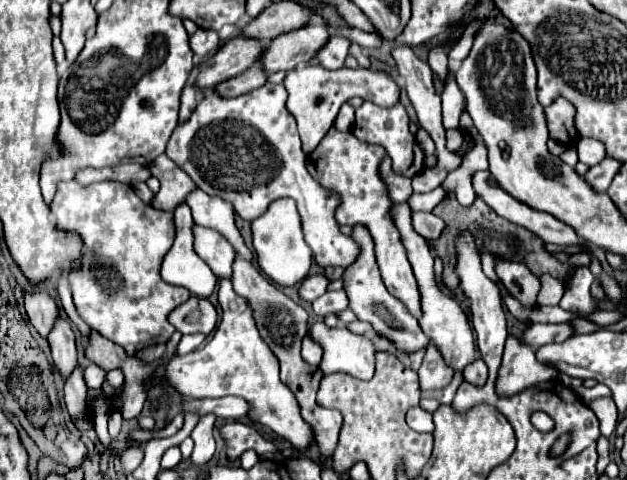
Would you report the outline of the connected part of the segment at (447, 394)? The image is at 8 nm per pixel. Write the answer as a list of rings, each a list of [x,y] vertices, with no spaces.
[[[456,373],[454,379],[452,379],[452,383],[450,383],[448,387],[444,387],[444,389],[440,389],[440,391],[426,391],[426,393],[422,393],[422,397],[436,399],[436,401],[440,401],[440,405],[450,405],[452,399],[454,399],[454,393],[456,393],[456,389],[458,389],[458,385],[460,385],[462,381],[464,381],[462,375]]]

